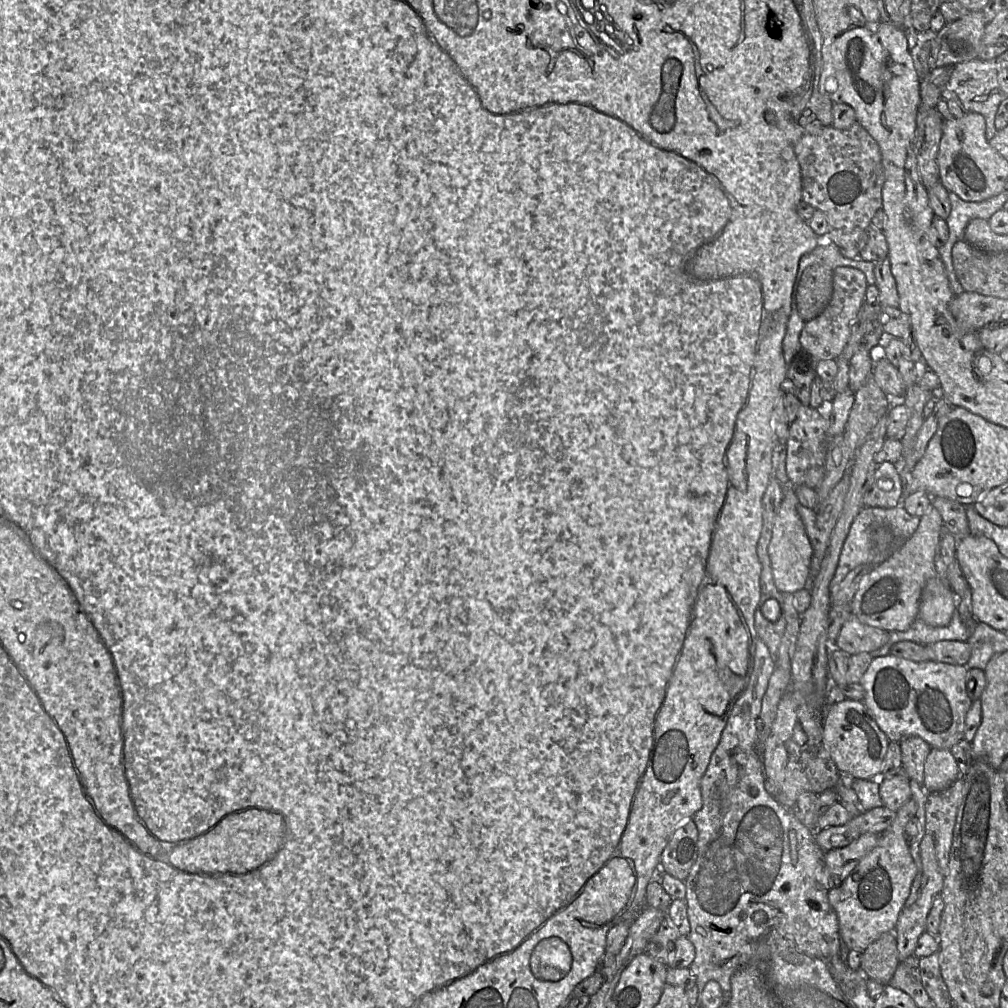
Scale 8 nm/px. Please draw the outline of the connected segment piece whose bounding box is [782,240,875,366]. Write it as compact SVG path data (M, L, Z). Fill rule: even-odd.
M820 240L817 247L803 255L792 288L792 307L782 341L783 357L787 366L801 349L800 334L805 323L819 316L831 301L834 291L834 271L840 266L859 269L865 274L869 285L875 284L874 262L847 258L831 241Z

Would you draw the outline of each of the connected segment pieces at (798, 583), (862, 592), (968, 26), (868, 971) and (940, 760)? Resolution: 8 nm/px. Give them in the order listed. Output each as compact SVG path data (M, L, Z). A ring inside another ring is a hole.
M787 486L779 511L775 517L772 537L768 545L768 554L771 561L773 579L780 592L795 593L810 585L810 567L813 548L808 538L804 523L796 509L798 499L794 488Z
M932 505L920 518L915 532L881 564L866 574L851 602L851 611L862 623L887 632L903 632L918 618L920 599L927 582L937 576L935 553L943 520Z
M982 11L946 23L932 40L931 69L976 59L986 24Z
M894 932L883 933L861 953L861 971L883 985L890 983L900 961Z
M931 748L924 766L923 786L927 793L947 788L960 775L958 765L950 750Z

